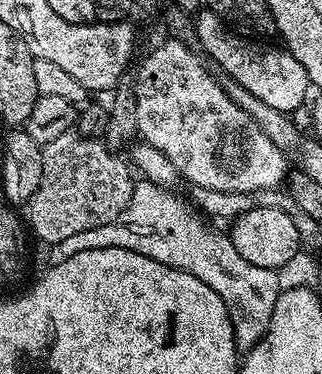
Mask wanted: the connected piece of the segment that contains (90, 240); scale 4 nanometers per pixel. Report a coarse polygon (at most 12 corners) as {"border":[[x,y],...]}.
{"border":[[140,178],[118,222],[54,258],[124,247],[225,301],[240,352],[271,328],[274,267],[249,265],[174,190]]}

